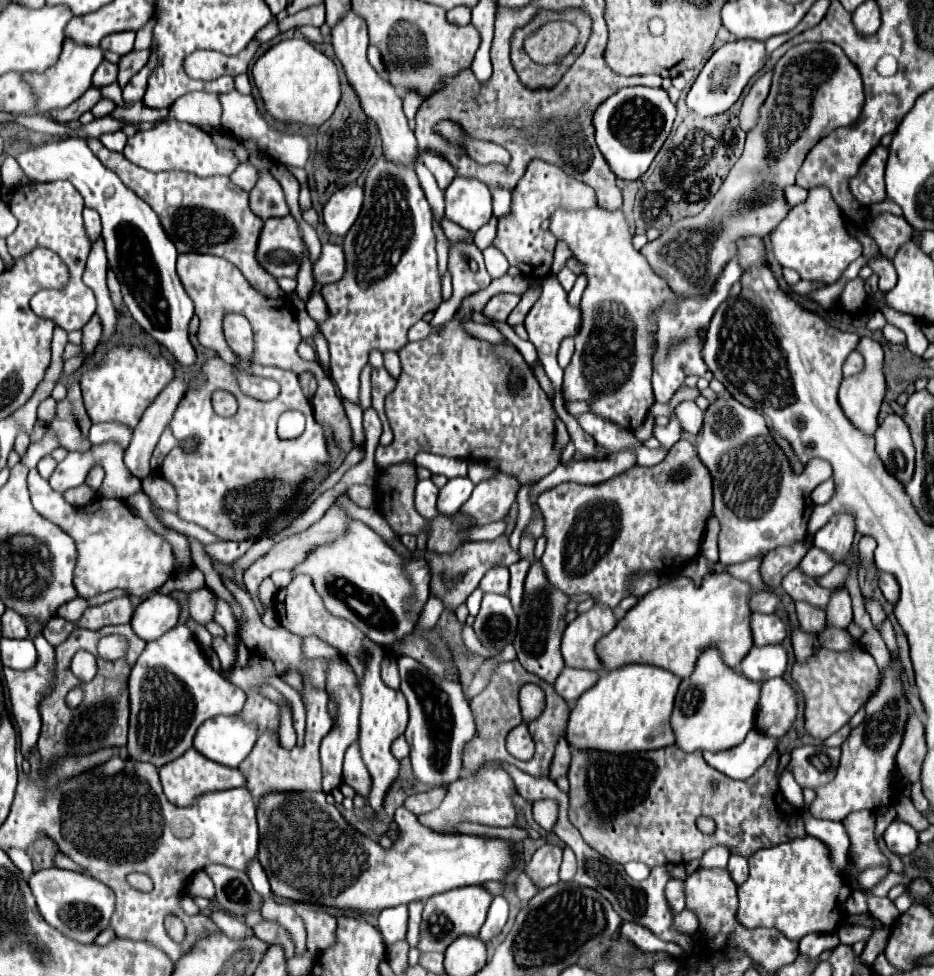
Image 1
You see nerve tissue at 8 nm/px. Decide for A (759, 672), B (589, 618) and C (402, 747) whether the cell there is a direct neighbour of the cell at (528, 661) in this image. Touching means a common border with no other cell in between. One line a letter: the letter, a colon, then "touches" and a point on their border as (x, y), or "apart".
A: apart
B: touches (560, 646)
C: apart

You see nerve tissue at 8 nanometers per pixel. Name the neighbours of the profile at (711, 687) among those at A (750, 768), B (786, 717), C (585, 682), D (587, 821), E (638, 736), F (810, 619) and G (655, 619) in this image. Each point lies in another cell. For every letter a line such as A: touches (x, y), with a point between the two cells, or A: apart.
A: touches (732, 746)
B: touches (758, 705)
C: apart
D: touches (686, 750)
E: touches (672, 712)
F: apart
G: touches (721, 656)

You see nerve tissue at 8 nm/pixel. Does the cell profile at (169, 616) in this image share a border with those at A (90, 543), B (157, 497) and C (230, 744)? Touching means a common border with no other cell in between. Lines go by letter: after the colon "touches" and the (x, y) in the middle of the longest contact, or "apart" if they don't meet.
A: touches (151, 593)
B: apart
C: apart

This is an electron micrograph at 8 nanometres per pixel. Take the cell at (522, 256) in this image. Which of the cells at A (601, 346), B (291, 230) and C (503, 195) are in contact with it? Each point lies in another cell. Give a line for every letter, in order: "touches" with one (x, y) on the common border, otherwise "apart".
A: touches (571, 208)
B: apart
C: touches (509, 207)

